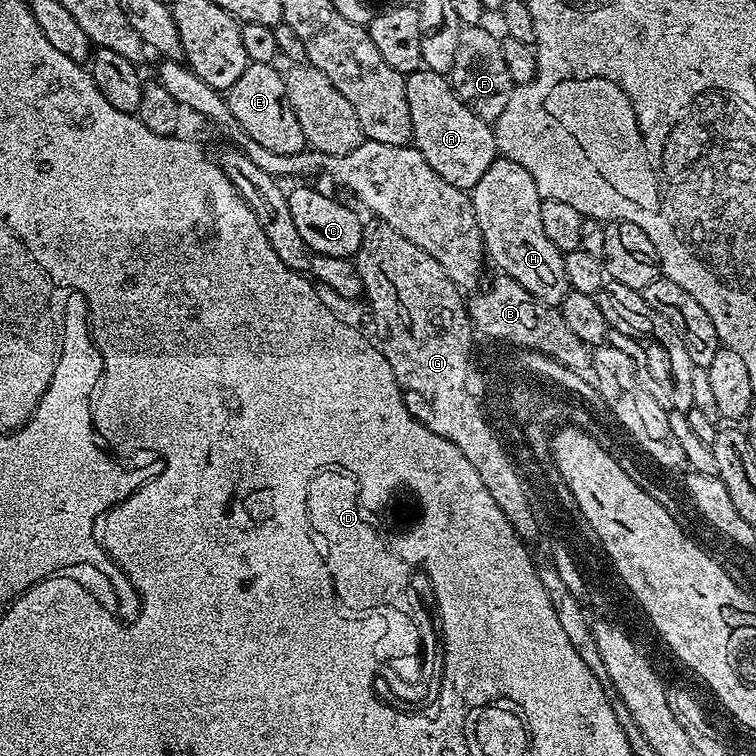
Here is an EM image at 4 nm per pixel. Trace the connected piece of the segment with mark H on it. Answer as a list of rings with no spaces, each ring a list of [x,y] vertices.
[[[498,158],[490,170],[478,178],[476,185],[470,189],[470,195],[478,226],[482,230],[487,259],[491,263],[493,260],[503,275],[521,284],[543,304],[558,306],[570,291],[564,253],[550,242],[550,238],[546,238],[546,230],[542,230],[541,198],[538,186],[534,186],[534,178],[530,178],[518,162]]]

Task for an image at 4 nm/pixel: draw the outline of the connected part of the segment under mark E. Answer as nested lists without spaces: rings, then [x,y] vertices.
[[[249,63],[248,68],[234,82],[234,86],[227,89],[226,99],[228,109],[238,118],[242,130],[258,142],[258,146],[266,146],[274,154],[298,154],[305,151],[306,145],[302,126],[298,126],[298,118],[294,110],[288,105],[284,76],[272,70],[269,64]]]

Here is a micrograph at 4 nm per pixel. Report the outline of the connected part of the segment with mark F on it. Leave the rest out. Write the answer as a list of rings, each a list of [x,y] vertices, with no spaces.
[[[466,24],[458,34],[458,50],[454,54],[454,66],[450,73],[450,83],[454,94],[478,118],[494,122],[506,110],[514,87],[510,70],[502,59],[501,37],[480,24]]]

